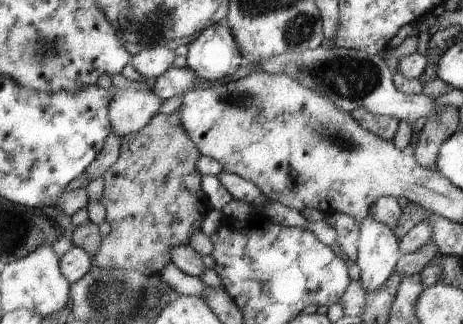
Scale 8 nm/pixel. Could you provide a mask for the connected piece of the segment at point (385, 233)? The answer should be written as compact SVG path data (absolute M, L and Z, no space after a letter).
M366 217L360 223L355 263L360 267L359 282L364 291L376 291L394 273L401 256L399 239L392 228Z

